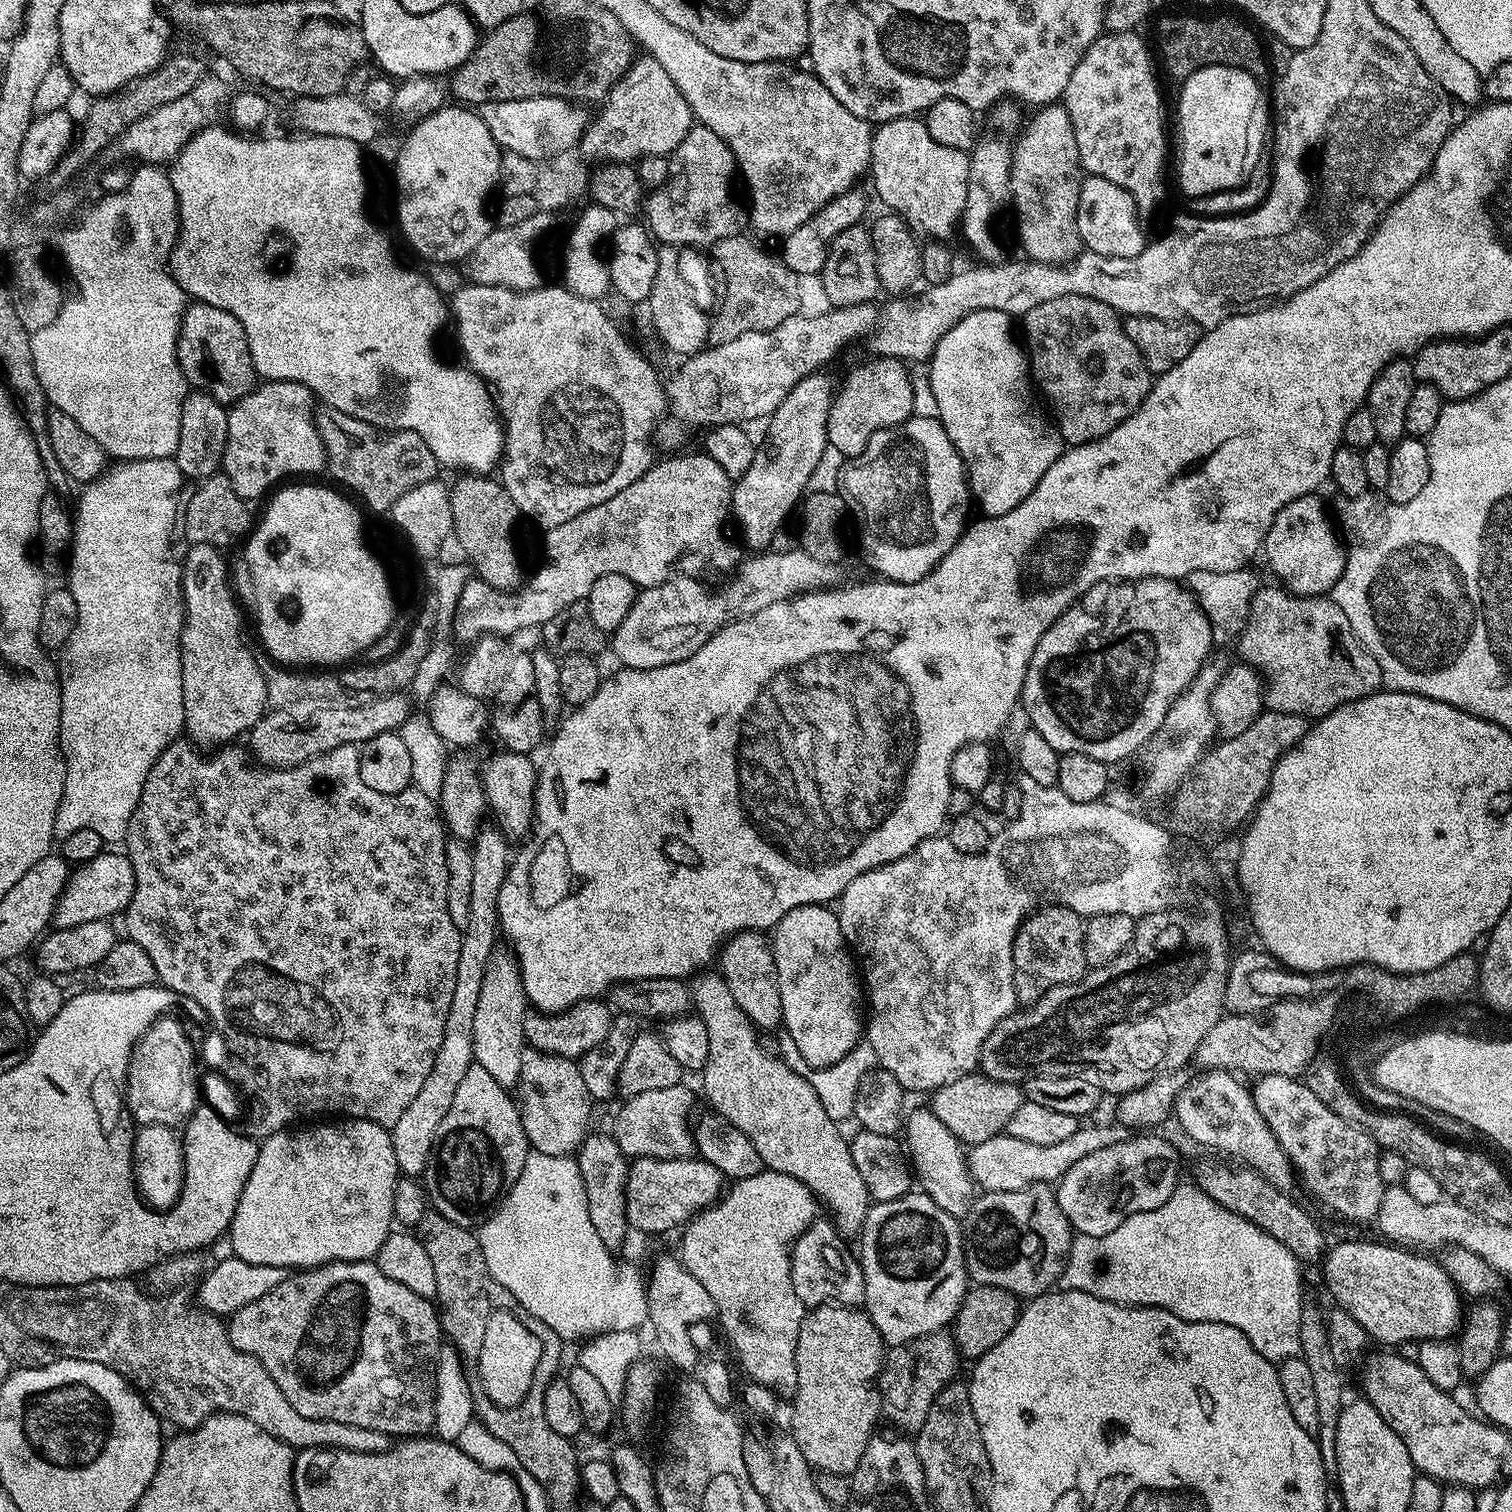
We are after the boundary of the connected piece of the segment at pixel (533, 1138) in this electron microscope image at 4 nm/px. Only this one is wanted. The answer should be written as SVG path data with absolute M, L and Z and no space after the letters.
M525 1047L520 1067L518 1107L526 1138L535 1151L551 1156L572 1156L590 1132L588 1119L592 1116L594 1101L582 1083L577 1061Z

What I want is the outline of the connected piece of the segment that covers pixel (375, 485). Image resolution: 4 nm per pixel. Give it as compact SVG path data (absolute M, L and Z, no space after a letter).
M327 406L317 407L314 415L324 452L328 455L327 475L332 475L337 485L345 484L340 486L349 493L357 492L364 499L365 509L391 513L394 502L398 502L406 490L414 490L414 486L422 486L422 482L437 479L438 465L434 454L418 434L410 430L381 430Z

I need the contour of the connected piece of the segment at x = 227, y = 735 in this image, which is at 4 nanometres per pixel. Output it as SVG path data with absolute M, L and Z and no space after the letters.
M194 544L182 556L182 591L184 593L184 629L180 631L180 661L182 662L182 706L184 732L197 746L228 746L251 732L269 707L266 682L258 662L252 657L253 649L244 645L240 637L240 608L228 581L228 568L224 565L221 549L215 544Z

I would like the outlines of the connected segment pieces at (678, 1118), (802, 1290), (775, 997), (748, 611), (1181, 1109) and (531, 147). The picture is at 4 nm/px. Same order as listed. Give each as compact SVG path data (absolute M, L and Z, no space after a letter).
M684 1084L627 1097L614 1120L612 1135L629 1159L658 1157L660 1160L691 1157L695 1151L695 1135L688 1118L694 1104L691 1092Z
M817 1218L800 1237L792 1243L790 1278L794 1282L794 1294L811 1310L823 1304L860 1306L864 1303L864 1275L857 1253L848 1249L849 1241L840 1235L836 1225L828 1218Z
M763 931L737 932L735 936L729 936L718 953L718 971L724 977L726 986L730 986L730 994L734 994L738 1006L742 1006L756 1029L779 1029L783 1025L778 970L769 937Z
M764 550L759 554L745 559L727 577L728 580L721 588L711 592L703 588L701 581L694 576L674 575L669 580L664 580L658 586L646 588L636 593L634 606L630 606L630 614L622 618L622 622L616 627L616 631L610 636L610 652L617 656L619 662L625 668L657 668L658 666L670 666L674 662L682 662L694 654L703 646L712 635L722 630L728 624L736 620L745 620L758 610L766 610L766 606L774 606L778 602L800 595L802 592L811 592L818 588L830 588L845 583L843 563L827 564L818 562L818 558L810 558L803 550L796 552L776 552L777 550Z
M1213 1068L1199 1073L1188 1085L1176 1093L1174 1120L1196 1144L1204 1148L1213 1148L1216 1152L1225 1152L1233 1161L1247 1166L1258 1173L1270 1186L1280 1192L1291 1193L1298 1184L1298 1177L1282 1150L1282 1146L1270 1130L1268 1123L1258 1114L1252 1093L1239 1084L1231 1071Z
M535 96L521 100L495 100L479 105L478 111L486 130L504 152L522 154L534 161L549 159L557 152L572 152L579 145L590 123L587 107L577 106L560 96Z

